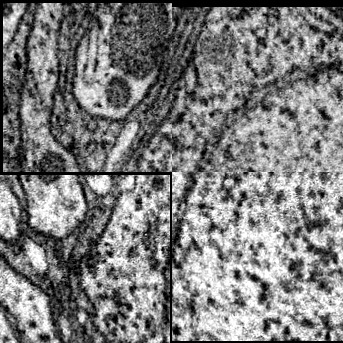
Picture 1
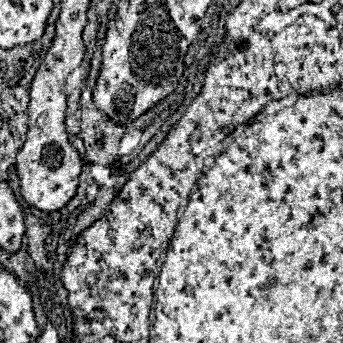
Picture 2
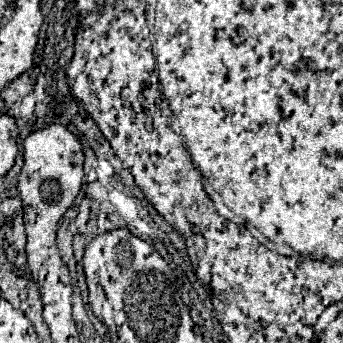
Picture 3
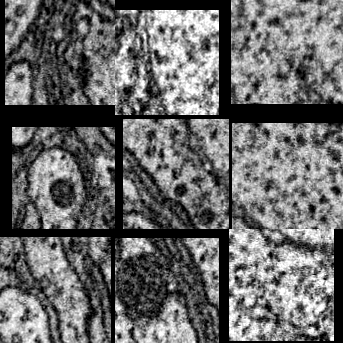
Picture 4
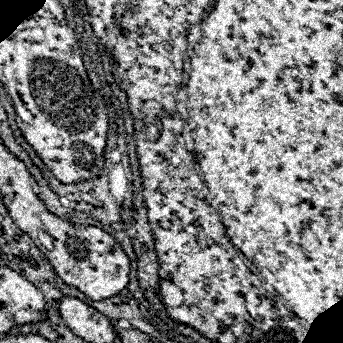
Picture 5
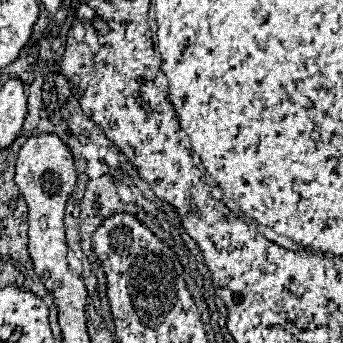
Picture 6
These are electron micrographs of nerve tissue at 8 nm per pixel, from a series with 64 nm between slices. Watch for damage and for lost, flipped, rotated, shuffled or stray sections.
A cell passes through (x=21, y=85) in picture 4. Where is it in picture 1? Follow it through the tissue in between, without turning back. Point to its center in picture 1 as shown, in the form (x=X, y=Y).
(x=4, y=213)

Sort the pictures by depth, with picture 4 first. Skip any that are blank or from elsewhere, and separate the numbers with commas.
4, 6, 2, 5, 3, 1

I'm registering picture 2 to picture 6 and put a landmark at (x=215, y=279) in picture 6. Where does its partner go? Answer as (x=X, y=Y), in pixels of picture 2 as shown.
(x=217, y=65)

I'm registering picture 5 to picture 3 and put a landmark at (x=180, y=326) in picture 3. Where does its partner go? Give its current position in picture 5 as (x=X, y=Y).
(x=65, y=59)

